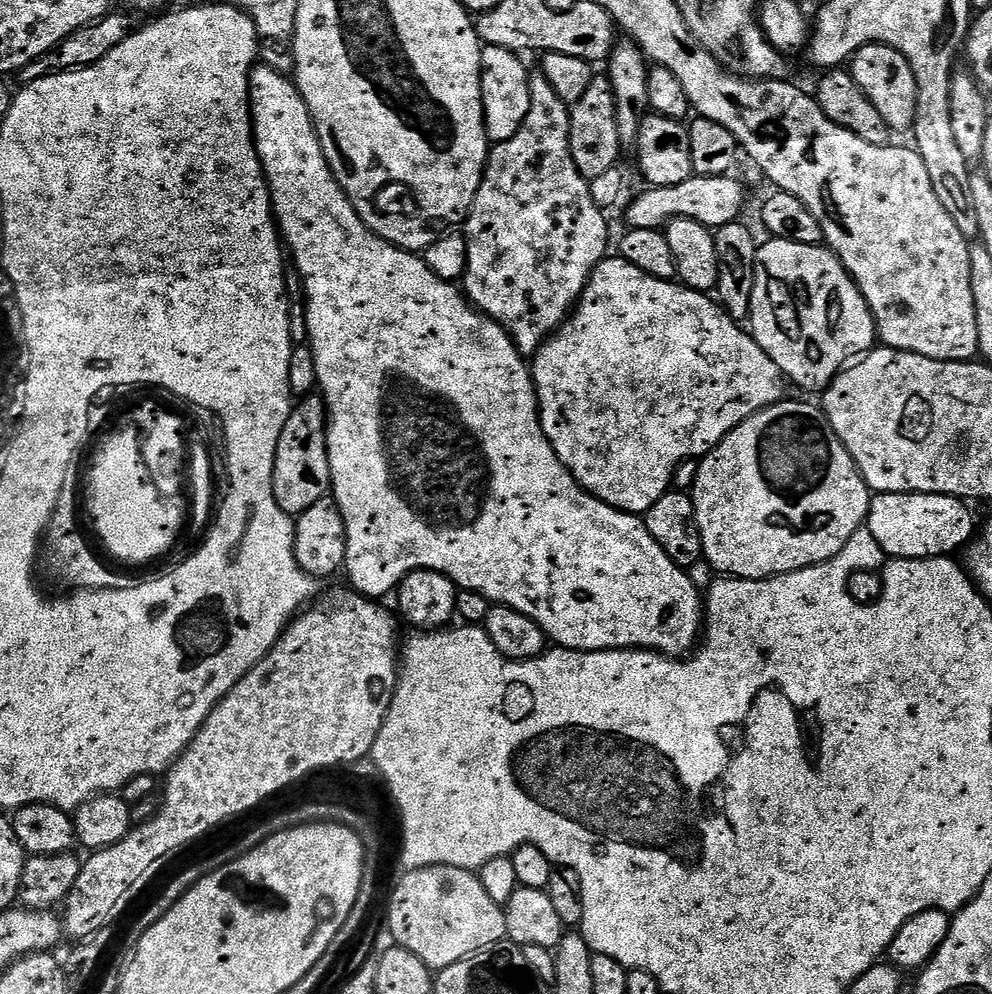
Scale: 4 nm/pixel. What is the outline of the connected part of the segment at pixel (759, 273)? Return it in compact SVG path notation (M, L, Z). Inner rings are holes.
M775 238L765 241L756 250L750 334L791 383L793 380L800 388L827 389L849 362L877 347L876 320L866 298L860 293L860 287L831 248L824 244L803 244Z

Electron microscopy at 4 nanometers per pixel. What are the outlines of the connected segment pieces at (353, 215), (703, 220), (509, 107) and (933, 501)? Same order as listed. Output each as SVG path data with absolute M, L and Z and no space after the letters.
M263 62L257 63L248 78L248 93L252 99L252 129L256 135L256 149L272 195L272 212L276 215L291 263L292 260L296 263L297 270L301 272L300 280L304 283L307 343L314 354L314 366L318 366L318 392L328 409L328 457L332 475L330 495L346 522L344 568L348 572L349 582L353 584L349 585L361 596L381 598L387 592L395 593L402 578L414 570L438 570L453 580L457 589L477 592L493 605L526 614L526 618L533 620L553 645L561 648L572 648L576 652L642 648L673 658L687 657L697 647L702 632L702 594L695 588L689 573L670 562L666 550L654 542L639 515L620 512L584 491L572 472L566 470L558 454L554 454L554 446L550 446L540 425L540 403L529 361L516 349L511 334L498 321L473 308L455 283L438 278L438 274L434 274L434 270L430 270L430 266L426 266L417 253L399 248L368 229L334 178L316 128L308 119L306 102L285 73Z
M693 176L678 186L645 187L645 192L628 208L628 224L634 228L663 229L670 221L693 220L713 230L735 224L744 208L744 188L738 181L726 176Z
M484 46L480 49L480 89L482 90L482 106L484 107L484 129L493 145L506 142L522 130L522 122L526 122L526 114L530 114L530 68L523 64L521 57L510 50L502 50L502 46Z
M921 492L875 493L869 499L866 527L882 546L885 555L893 559L951 555L955 553L954 550L960 547L963 549L975 535L974 518L968 508L969 505L956 496L930 495Z

